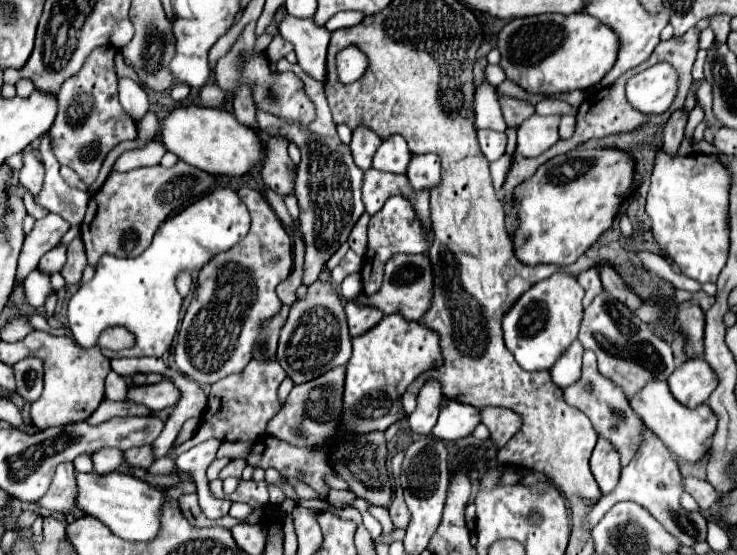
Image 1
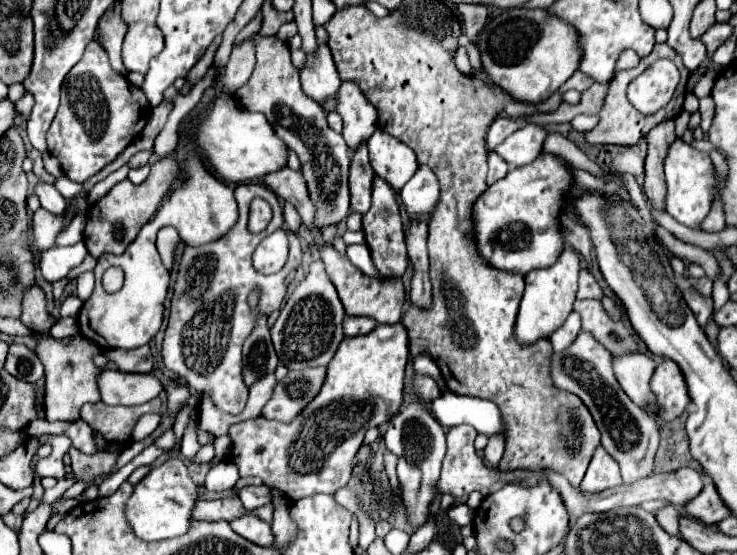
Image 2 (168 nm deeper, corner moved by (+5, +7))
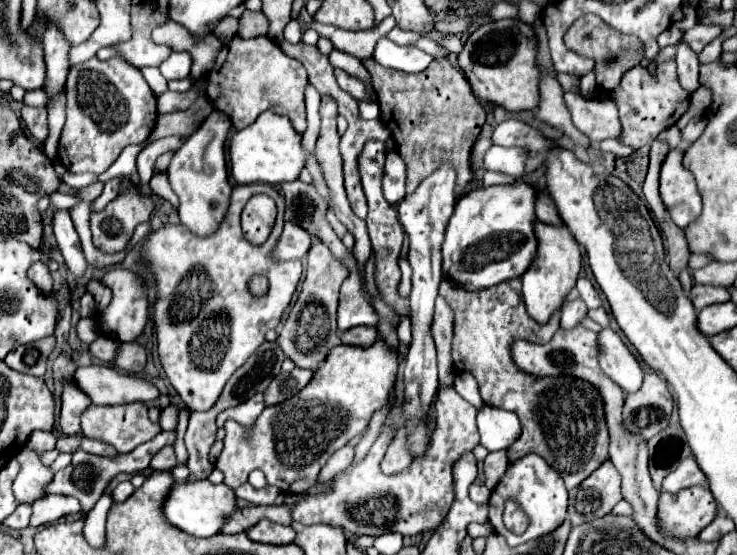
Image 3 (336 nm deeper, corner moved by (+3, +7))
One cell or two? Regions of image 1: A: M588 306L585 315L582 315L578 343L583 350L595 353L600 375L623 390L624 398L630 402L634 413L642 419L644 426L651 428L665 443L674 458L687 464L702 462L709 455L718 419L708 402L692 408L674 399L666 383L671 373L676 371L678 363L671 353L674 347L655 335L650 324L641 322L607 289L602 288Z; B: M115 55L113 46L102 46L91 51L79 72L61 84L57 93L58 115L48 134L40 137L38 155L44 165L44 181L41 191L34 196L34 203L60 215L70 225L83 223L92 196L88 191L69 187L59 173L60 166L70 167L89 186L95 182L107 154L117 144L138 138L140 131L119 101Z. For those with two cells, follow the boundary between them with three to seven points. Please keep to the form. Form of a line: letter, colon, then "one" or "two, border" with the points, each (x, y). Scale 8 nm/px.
A: two, border (665, 382), (648, 382), (630, 402)
B: two, border (48, 134), (51, 152), (60, 165)

